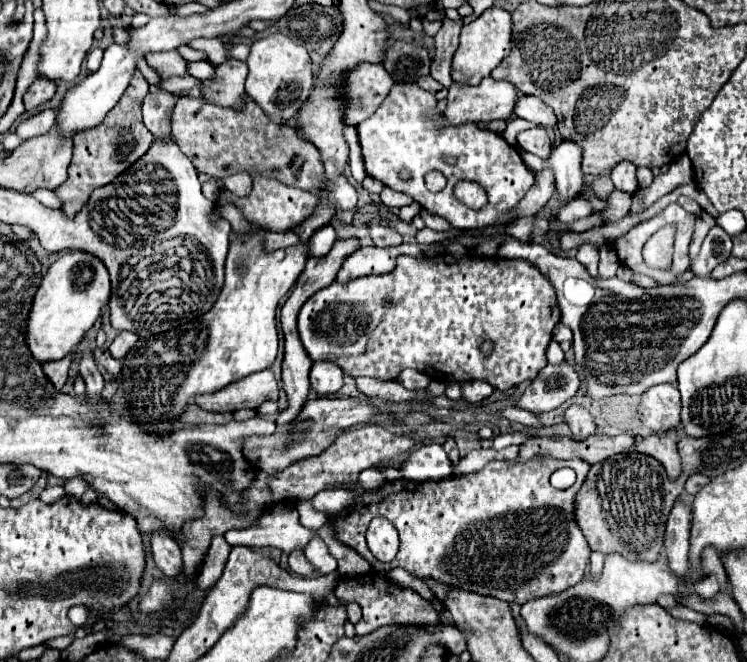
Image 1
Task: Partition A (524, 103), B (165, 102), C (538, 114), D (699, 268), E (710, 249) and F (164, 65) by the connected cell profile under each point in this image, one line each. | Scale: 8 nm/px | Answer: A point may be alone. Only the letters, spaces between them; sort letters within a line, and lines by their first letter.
A C
B
D E
F

